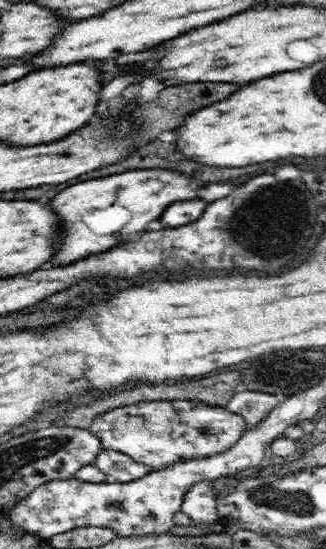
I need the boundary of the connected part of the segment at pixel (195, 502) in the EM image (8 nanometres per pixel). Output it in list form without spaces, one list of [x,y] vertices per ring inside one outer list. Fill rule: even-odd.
[[[204,480],[190,486],[190,490],[184,495],[181,511],[188,515],[196,525],[216,522],[217,498],[213,490],[213,482]]]

